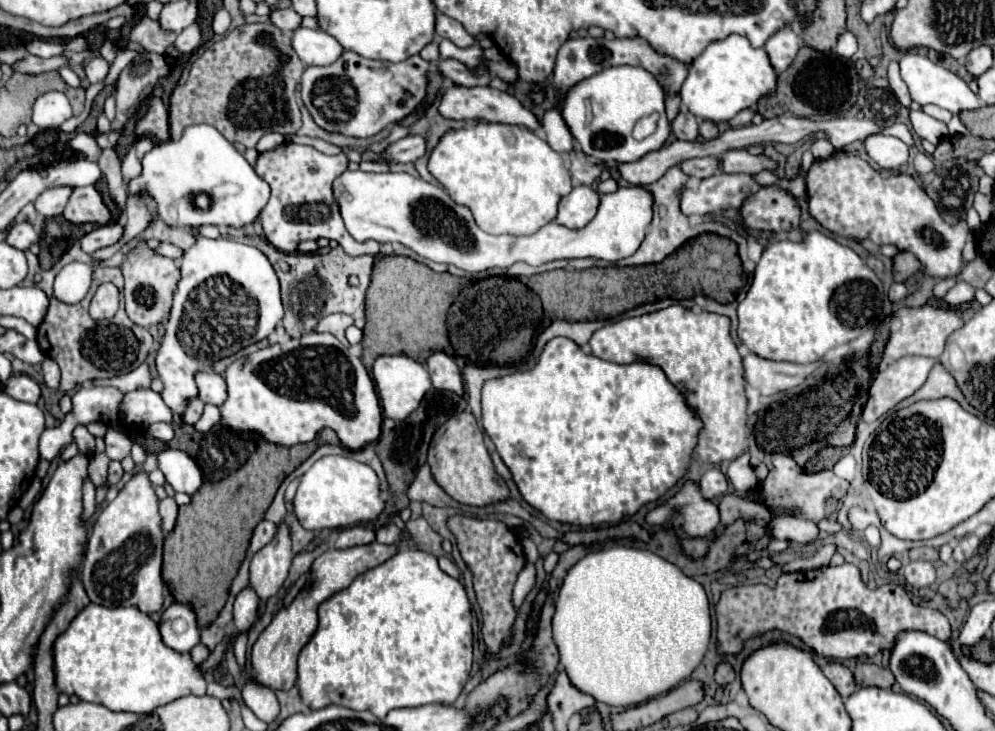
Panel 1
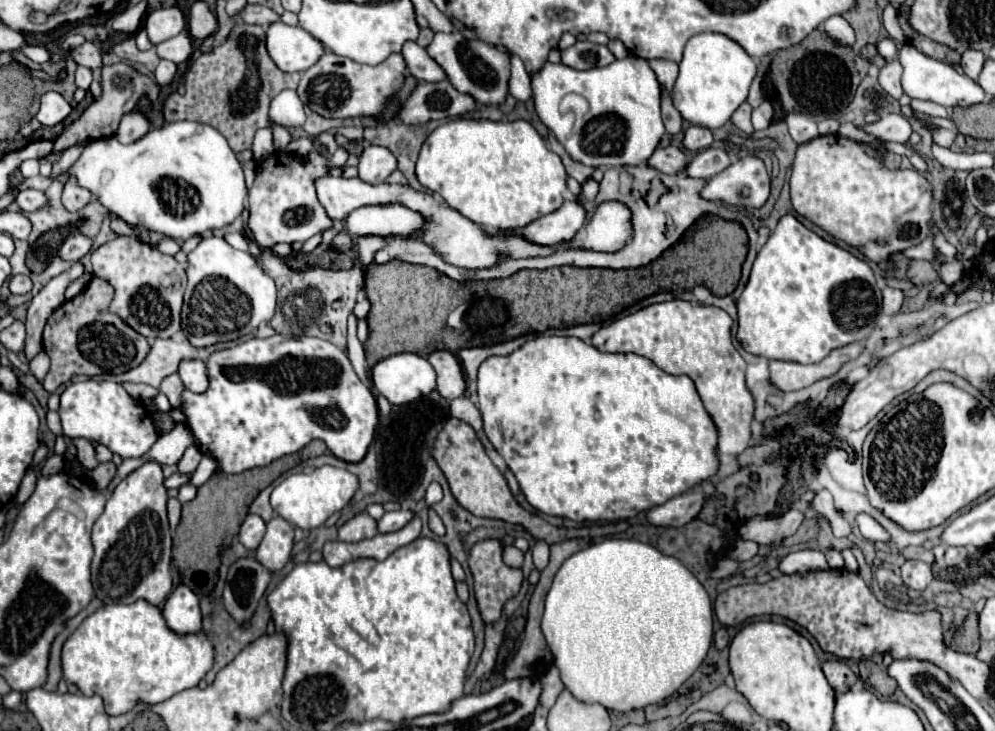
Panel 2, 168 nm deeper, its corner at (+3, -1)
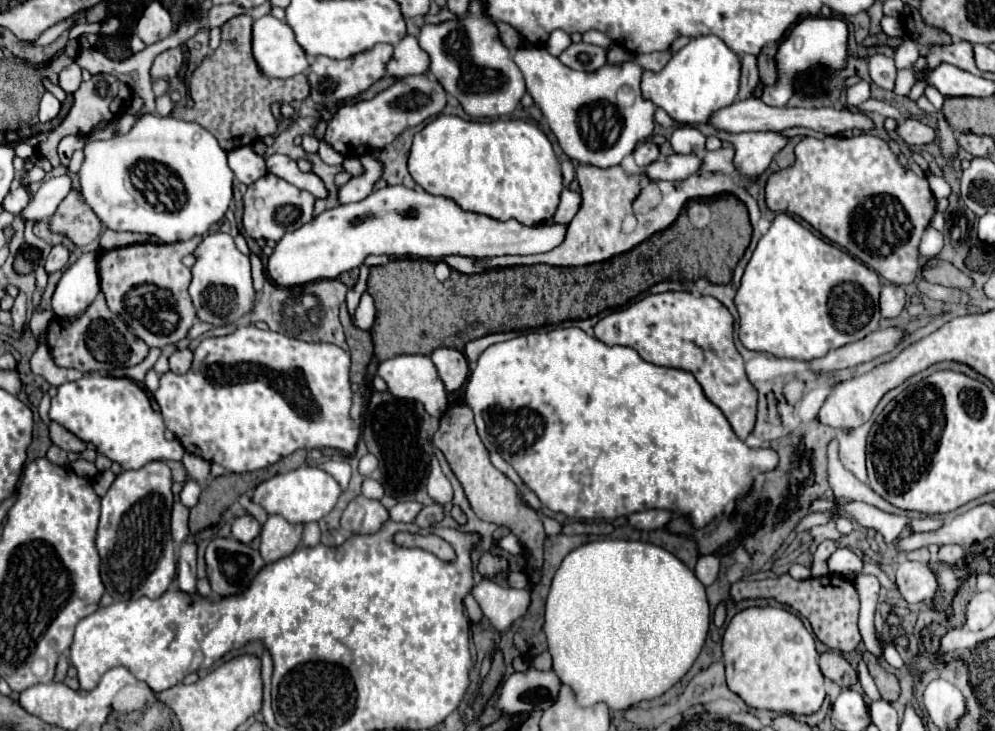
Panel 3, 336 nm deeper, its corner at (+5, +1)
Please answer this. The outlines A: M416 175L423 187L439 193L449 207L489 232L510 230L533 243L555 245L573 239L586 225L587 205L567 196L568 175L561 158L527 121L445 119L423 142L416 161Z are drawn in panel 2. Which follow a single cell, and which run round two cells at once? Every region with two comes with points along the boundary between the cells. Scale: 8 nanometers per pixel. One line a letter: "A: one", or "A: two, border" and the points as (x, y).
A: two, border (567, 196), (554, 210), (536, 218), (527, 225), (510, 230)

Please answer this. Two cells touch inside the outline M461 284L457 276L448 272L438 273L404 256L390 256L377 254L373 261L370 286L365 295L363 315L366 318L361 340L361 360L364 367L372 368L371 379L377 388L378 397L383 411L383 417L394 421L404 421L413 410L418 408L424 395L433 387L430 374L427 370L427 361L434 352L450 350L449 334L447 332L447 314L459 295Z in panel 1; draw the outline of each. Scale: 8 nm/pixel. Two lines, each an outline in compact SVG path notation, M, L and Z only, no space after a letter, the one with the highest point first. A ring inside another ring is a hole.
M377 254L373 261L370 286L365 295L363 315L366 318L361 340L364 367L373 367L380 355L408 356L427 365L428 358L439 350L450 350L447 314L459 295L457 276L438 273L404 256Z
M380 355L373 363L371 379L377 388L383 417L394 421L404 421L433 387L427 367L403 355Z

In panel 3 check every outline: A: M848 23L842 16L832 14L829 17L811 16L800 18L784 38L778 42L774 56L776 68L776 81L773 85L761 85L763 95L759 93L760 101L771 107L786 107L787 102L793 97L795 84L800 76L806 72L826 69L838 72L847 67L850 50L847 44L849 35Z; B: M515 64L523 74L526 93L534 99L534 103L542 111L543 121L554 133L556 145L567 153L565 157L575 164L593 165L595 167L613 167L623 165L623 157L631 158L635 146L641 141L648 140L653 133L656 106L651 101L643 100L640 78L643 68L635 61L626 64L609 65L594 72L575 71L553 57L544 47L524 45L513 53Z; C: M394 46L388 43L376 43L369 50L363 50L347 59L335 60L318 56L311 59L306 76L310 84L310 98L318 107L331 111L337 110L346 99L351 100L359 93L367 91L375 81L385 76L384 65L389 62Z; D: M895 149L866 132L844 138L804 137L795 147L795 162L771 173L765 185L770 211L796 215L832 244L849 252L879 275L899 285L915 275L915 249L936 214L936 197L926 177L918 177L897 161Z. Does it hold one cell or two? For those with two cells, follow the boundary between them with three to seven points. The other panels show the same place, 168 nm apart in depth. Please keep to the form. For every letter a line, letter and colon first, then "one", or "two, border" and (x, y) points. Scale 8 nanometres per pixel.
A: one
B: one
C: one
D: one

